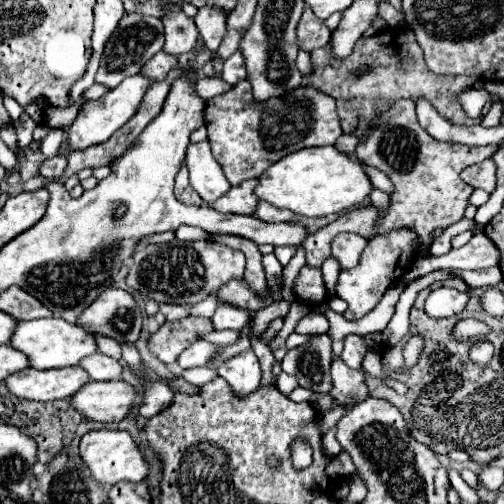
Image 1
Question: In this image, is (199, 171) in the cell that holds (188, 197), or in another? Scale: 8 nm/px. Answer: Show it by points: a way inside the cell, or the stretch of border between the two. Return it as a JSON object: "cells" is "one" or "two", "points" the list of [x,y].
{"cells":"two","points":[[185,161],[189,170],[190,184],[192,185],[192,188],[194,188],[194,190],[198,192],[200,198],[204,200],[204,203]]}

